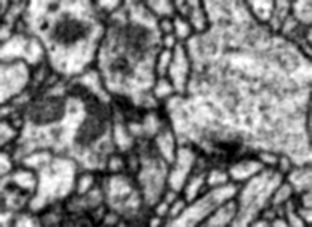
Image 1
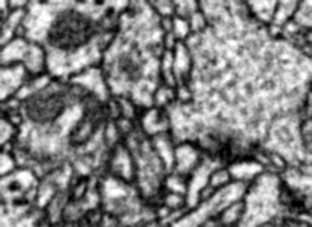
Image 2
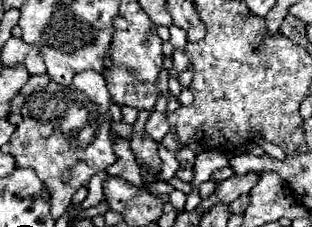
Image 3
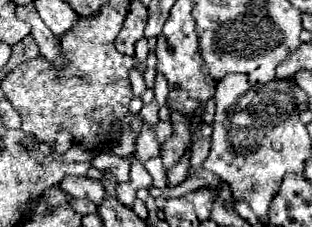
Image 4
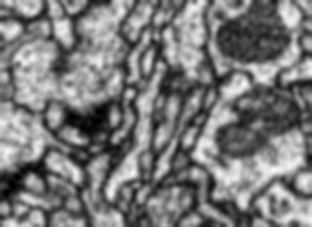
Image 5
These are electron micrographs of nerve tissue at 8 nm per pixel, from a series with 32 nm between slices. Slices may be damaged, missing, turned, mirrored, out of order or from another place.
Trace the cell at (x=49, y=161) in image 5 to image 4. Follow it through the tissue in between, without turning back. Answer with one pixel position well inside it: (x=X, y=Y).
(x=73, y=186)

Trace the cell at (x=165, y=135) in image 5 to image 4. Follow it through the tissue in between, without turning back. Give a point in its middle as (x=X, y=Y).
(x=173, y=148)

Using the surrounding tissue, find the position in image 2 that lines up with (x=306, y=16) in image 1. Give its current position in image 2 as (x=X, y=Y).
(x=309, y=18)

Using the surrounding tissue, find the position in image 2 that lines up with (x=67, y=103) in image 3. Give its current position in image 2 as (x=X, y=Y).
(x=64, y=101)

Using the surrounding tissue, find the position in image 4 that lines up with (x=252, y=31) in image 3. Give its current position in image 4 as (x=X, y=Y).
(x=67, y=47)

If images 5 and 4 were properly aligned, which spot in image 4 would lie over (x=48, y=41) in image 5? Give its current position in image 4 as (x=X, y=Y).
(x=37, y=64)

